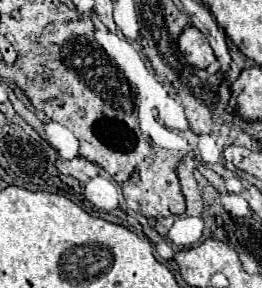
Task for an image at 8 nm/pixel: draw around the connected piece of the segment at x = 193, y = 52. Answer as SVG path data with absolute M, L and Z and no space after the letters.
M195 26L183 30L179 36L179 50L185 56L185 60L197 68L207 68L215 62L213 48L209 46L203 32L199 32Z

